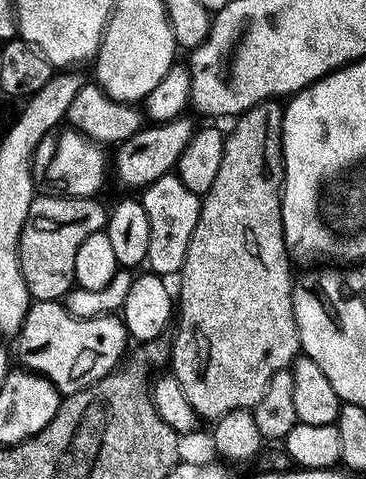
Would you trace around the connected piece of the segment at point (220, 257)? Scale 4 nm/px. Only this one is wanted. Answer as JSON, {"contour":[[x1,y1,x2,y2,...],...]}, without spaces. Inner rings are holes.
{"contour":[[268,102,265,104,259,104,255,108,250,108,248,112,243,113,238,117,237,123,239,124,235,128,235,133,232,136,226,137,223,146,223,161,221,162,221,174,217,174,217,182,213,182,213,190,209,190,206,196,202,197,201,203,203,209,199,215,199,221,197,222,197,230,193,234,193,242,189,246,189,254,185,258,185,266,181,273,181,281,183,285,180,286,179,292,177,288,177,327,174,329,175,340,171,344,171,359,169,361,170,371,173,373,175,380,181,386,181,390,185,394,185,398,189,398,189,406,193,406,193,410,198,414,200,421,216,422,222,419,227,414,232,414,233,411,245,411,247,409,253,410,261,402,261,398,265,398,265,394,269,390,269,382,273,382,273,378,277,374,288,371,299,360,301,356,301,345,299,343,299,327,297,326,297,318,295,317,295,293,297,291,297,285,295,280,291,277,291,267,293,267,293,261,287,251,287,243,283,237,283,113,285,111,284,105,279,102]]}

